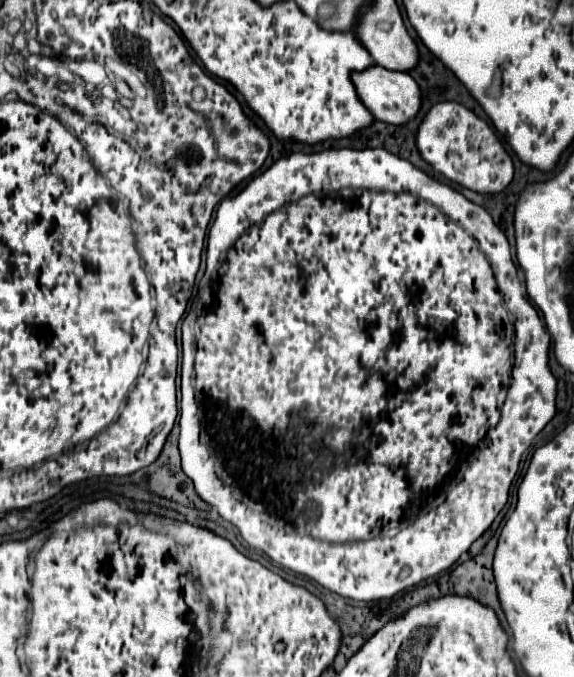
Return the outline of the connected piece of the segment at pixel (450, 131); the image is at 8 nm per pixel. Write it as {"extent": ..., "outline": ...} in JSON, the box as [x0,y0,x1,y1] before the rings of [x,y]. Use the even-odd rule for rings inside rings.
{"extent":[416,101,514,193],"outline":[[[442,101],[430,107],[418,125],[416,147],[422,159],[438,173],[476,193],[500,193],[508,187],[514,175],[512,159],[502,147],[500,139],[494,135],[492,127],[454,101]]]}

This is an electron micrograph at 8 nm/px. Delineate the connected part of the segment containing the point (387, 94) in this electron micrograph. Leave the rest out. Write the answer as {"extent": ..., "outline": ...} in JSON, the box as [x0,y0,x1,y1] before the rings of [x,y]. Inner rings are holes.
{"extent":[352,65,420,125],"outline":[[[372,65],[372,67],[364,69],[364,71],[352,73],[352,83],[356,87],[356,93],[358,93],[360,101],[366,105],[366,109],[378,121],[400,125],[400,123],[410,121],[420,109],[420,89],[418,89],[416,81],[408,73],[390,71],[386,67]]]}

